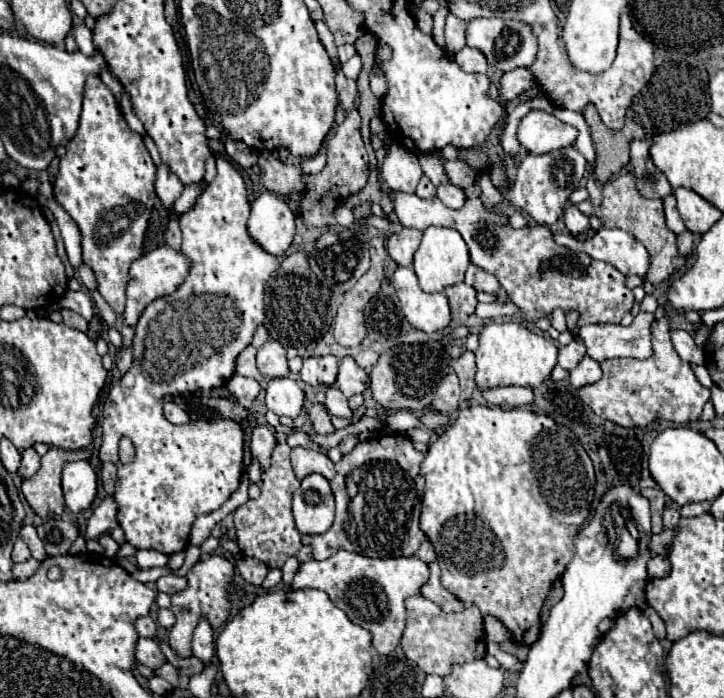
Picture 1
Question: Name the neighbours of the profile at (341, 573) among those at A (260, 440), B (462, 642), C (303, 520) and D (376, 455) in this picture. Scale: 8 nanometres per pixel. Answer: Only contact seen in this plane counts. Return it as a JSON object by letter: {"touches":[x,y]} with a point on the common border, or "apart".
{"A":"apart","B":{"touches":[406,616]},"C":"apart","D":{"touches":[363,555]}}

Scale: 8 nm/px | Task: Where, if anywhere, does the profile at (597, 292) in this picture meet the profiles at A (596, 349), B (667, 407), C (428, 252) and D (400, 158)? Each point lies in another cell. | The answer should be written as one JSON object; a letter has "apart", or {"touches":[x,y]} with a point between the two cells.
{"A":{"touches":[599,323]},"B":"apart","C":{"touches":[458,232]},"D":{"touches":[401,190]}}

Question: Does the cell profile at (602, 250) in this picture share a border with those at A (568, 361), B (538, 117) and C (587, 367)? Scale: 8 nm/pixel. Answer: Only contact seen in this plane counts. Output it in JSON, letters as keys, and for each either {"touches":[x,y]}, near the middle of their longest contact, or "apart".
{"A":"apart","B":"apart","C":"apart"}

